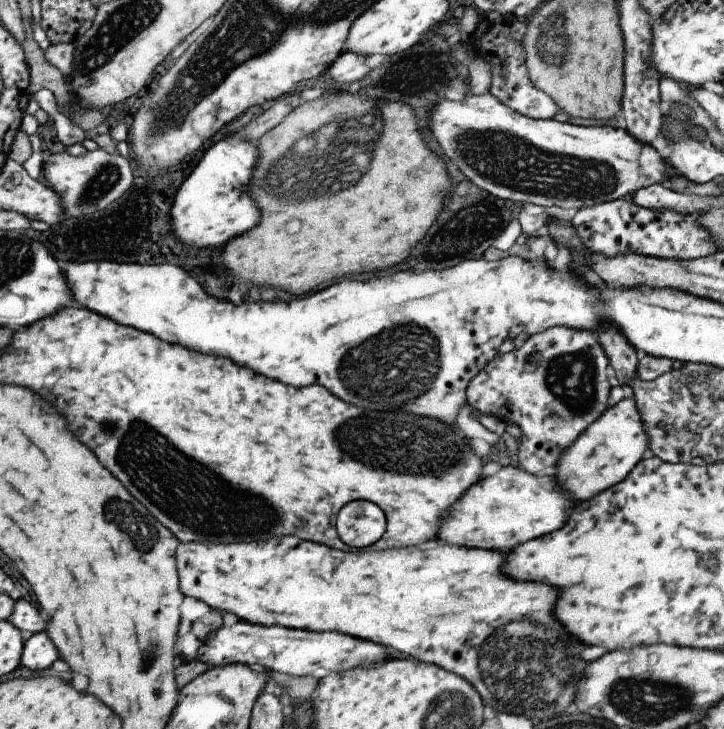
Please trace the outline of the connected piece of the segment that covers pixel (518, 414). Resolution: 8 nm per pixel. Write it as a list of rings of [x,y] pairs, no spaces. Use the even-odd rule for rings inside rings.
[[[555,326],[530,335],[510,352],[499,352],[468,383],[467,404],[521,428],[519,464],[533,475],[556,466],[558,457],[609,407],[610,373],[594,331]]]

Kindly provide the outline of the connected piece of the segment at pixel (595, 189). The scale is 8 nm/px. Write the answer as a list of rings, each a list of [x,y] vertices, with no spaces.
[[[469,92],[464,100],[440,100],[430,114],[430,134],[460,172],[486,193],[543,208],[558,206],[579,210],[596,206],[623,198],[626,194],[634,195],[640,188],[661,184],[677,174],[651,145],[636,142],[624,128],[576,126],[554,119],[530,119],[511,110],[510,106],[489,93],[474,96]]]

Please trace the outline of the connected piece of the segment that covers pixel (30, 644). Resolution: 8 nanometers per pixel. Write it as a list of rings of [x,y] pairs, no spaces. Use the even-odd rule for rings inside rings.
[[[44,632],[25,636],[21,667],[29,670],[46,670],[58,658],[60,658],[60,654],[58,654],[56,646]]]

